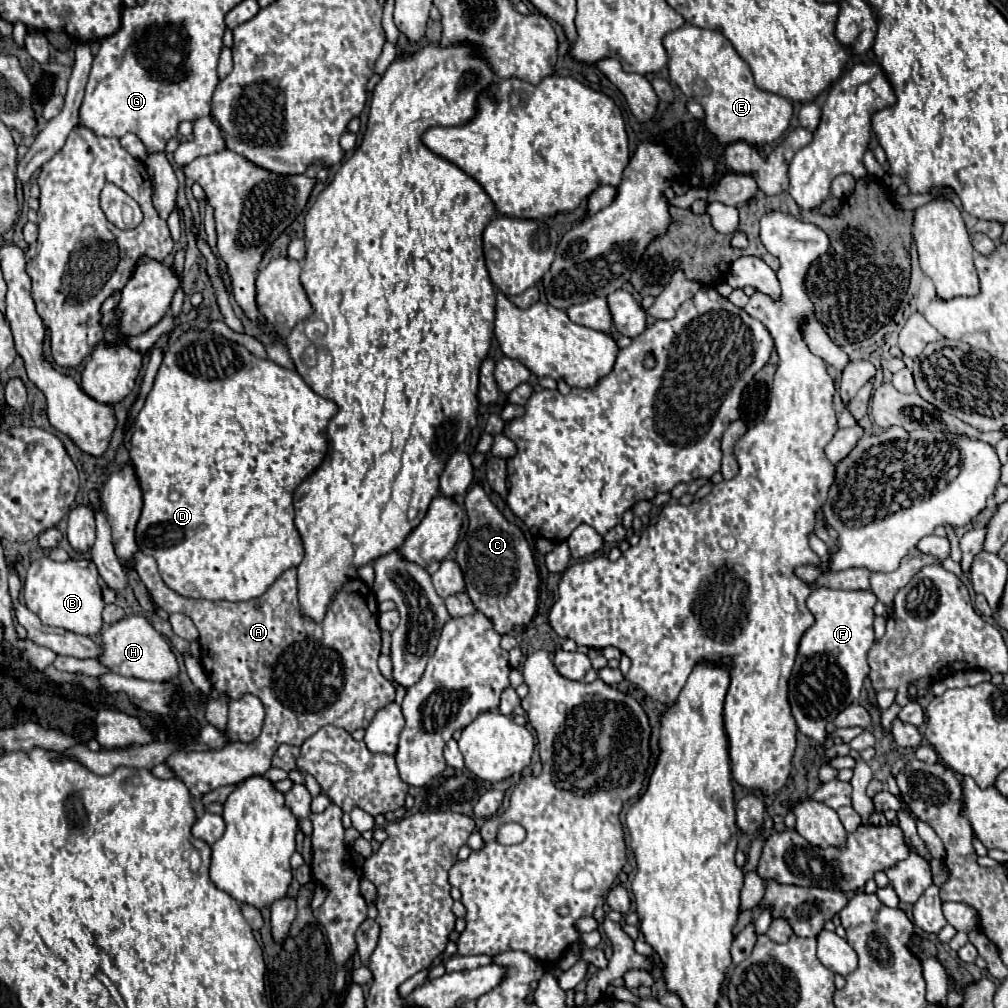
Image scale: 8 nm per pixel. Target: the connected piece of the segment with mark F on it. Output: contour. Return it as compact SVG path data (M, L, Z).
M817 587L807 599L815 623L805 631L799 643L799 653L789 679L789 703L799 731L813 741L825 737L825 725L859 699L863 681L869 675L867 653L875 641L875 603L877 595L871 589L835 591Z

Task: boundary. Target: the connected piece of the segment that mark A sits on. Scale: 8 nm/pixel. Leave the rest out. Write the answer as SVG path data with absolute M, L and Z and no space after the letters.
M139 549L133 555L133 567L139 573L141 581L153 595L155 603L167 613L185 613L193 619L199 629L201 641L201 663L219 693L227 693L231 699L239 699L245 693L251 693L261 699L265 705L265 725L261 735L253 743L227 743L223 749L205 751L205 753L185 753L177 751L169 757L169 765L177 777L187 785L191 795L199 799L207 791L213 791L221 785L235 785L249 775L263 775L271 767L271 757L279 745L299 747L305 739L317 733L325 725L335 725L353 733L355 729L367 729L373 715L389 705L395 699L395 687L381 675L377 659L381 655L381 629L379 629L379 607L375 593L361 579L347 579L341 591L327 607L323 621L313 621L301 613L297 599L297 569L287 569L265 595L253 601L229 603L229 601L207 601L207 599L189 599L173 589L169 589L157 569L153 557L143 555Z

